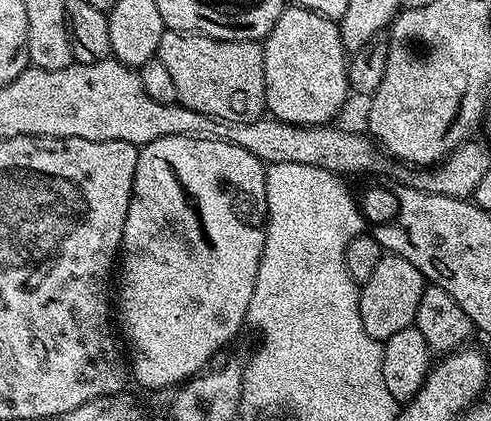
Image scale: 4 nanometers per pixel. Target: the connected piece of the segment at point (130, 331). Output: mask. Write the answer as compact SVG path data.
M173 135L165 139L153 139L153 143L140 148L137 155L137 171L133 175L129 211L125 215L121 264L117 269L117 321L121 326L122 340L129 350L130 372L134 380L136 377L147 391L178 386L200 371L206 370L207 360L222 345L229 344L238 335L239 328L244 328L249 311L249 299L253 299L253 287L257 283L257 271L267 238L266 182L267 171L262 161L249 155L249 151L230 145L227 141L216 141L214 137Z

